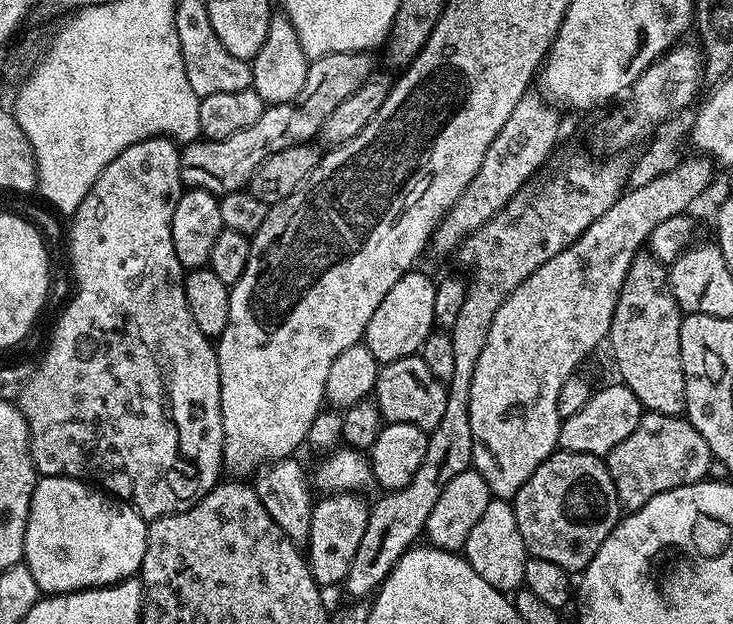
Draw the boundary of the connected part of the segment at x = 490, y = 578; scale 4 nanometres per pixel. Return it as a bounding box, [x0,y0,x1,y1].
[462,499,530,594]

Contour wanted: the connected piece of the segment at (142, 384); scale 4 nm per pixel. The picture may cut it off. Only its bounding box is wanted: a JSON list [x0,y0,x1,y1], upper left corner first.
[18,136,224,522]

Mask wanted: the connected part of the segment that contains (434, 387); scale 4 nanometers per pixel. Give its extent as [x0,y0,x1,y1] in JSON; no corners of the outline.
[374,354,445,433]

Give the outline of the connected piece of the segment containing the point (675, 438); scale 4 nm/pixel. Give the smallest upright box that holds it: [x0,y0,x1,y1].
[606,411,714,509]

